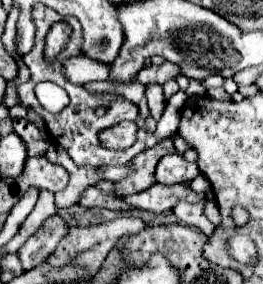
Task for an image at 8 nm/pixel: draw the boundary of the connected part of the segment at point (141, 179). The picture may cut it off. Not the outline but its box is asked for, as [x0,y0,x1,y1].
[114,139,174,199]

